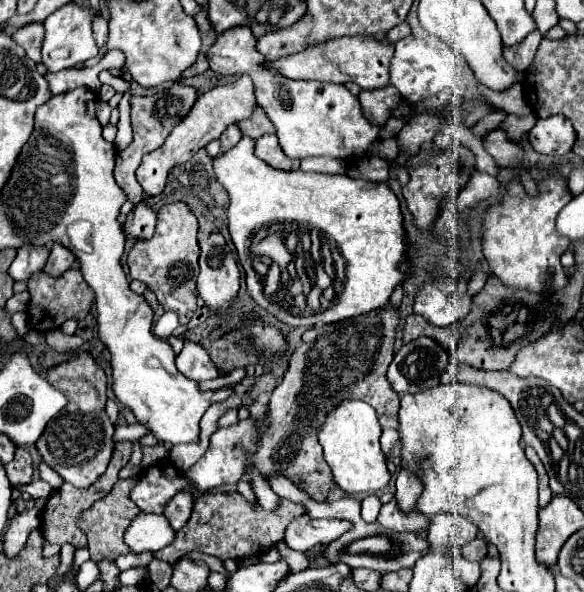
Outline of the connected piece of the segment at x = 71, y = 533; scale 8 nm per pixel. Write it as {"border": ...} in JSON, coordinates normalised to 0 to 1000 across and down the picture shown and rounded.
{"border":[[[209,745],[209,748],[199,748],[195,752],[195,769],[192,769],[192,779],[185,785],[185,792],[168,806],[164,816],[158,816],[151,826],[130,826],[116,816],[110,816],[99,829],[92,829],[92,836],[79,846],[75,860],[72,860],[72,880],[79,887],[79,907],[82,914],[96,917],[96,921],[110,921],[110,917],[127,917],[130,924],[144,924],[147,921],[147,900],[134,890],[134,877],[137,870],[168,843],[182,840],[188,833],[188,826],[195,823],[195,816],[202,813],[202,796],[219,782],[226,769],[226,745]]]}

